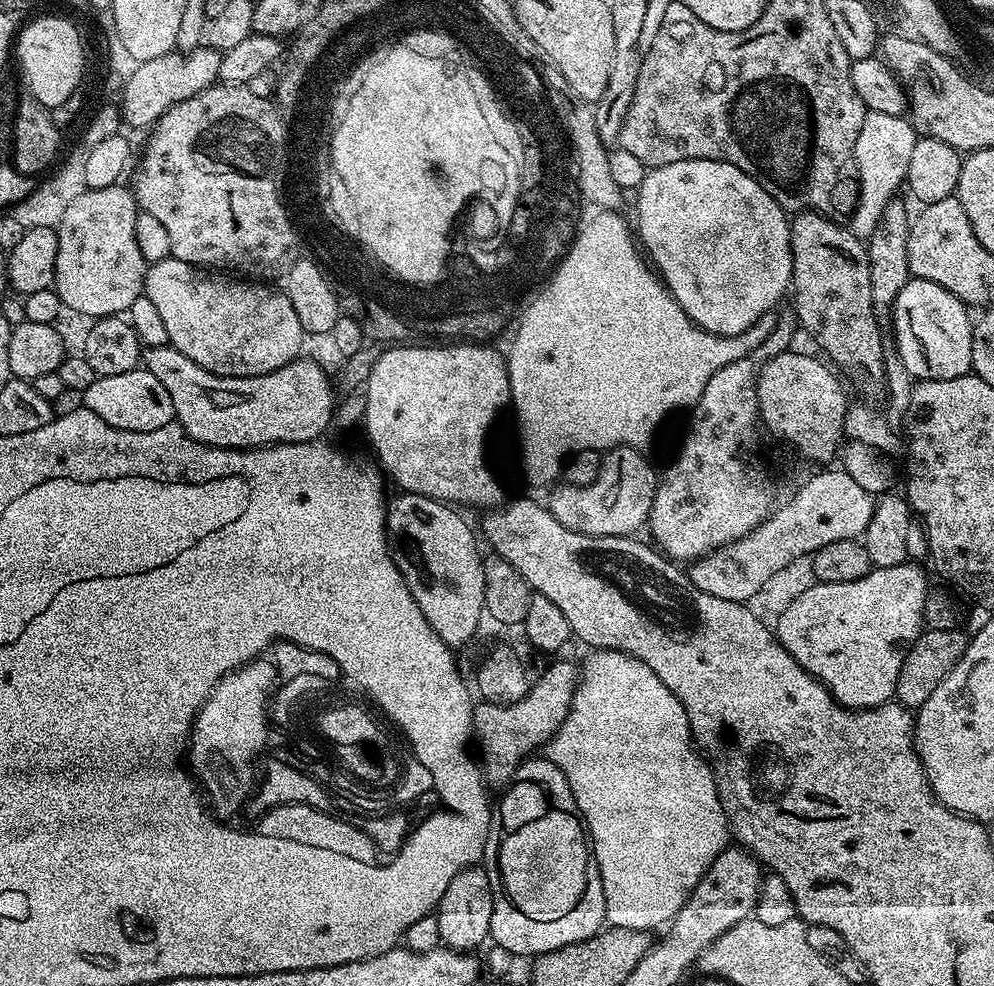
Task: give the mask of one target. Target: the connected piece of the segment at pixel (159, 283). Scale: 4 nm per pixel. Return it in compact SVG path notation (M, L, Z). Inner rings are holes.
M166 259L159 260L156 264L149 264L148 273L144 276L143 295L150 298L150 302L154 302L154 306L158 309L158 314L162 317L162 323L166 326L166 334L168 335L168 343L173 348L182 350L182 354L186 354L186 358L190 358L198 366L202 366L206 370L210 370L215 376L261 376L262 374L270 374L274 370L278 370L282 366L286 366L292 360L297 359L301 355L300 347L304 344L306 333L302 322L298 322L298 314L294 310L294 306L290 306L290 298L287 291L271 288L268 282L253 282L248 278L233 278L228 274L217 274L215 271L209 270L204 266L187 264L181 260Z

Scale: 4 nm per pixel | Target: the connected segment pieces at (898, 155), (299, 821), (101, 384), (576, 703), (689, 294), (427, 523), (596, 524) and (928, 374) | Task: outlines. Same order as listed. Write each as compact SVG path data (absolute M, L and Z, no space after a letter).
M867 111L861 139L866 142L869 140L870 146L859 144L855 148L856 175L860 180L860 194L855 210L848 218L848 227L856 237L867 240L875 232L885 206L895 197L897 193L895 191L899 186L901 188L907 179L918 133L912 127L911 121L905 117L882 114L880 111Z
M279 804L255 821L254 831L265 838L286 838L290 842L302 842L302 846L318 846L320 852L342 854L354 862L377 863L378 849L361 828L355 828L351 820L331 816L309 804Z
M141 366L126 374L110 374L97 376L84 394L84 407L89 408L102 422L114 426L118 430L131 432L149 432L173 423L174 402L170 402L170 394L166 394L166 386L154 378L148 369Z
M598 648L587 654L589 656L585 658L584 665L581 663L578 668L578 679L572 695L570 710L564 721L560 723L560 729L548 741L546 756L547 759L554 762L554 766L558 766L558 770L562 770L562 774L574 794L574 802L578 806L580 817L583 818L584 826L588 830L592 855L596 857L596 865L602 878L602 890L606 898L605 921L613 928L642 930L651 933L652 928L661 927L660 929L663 929L675 918L682 910L683 904L690 898L691 892L698 886L699 880L706 874L708 867L729 847L728 819L724 813L722 802L718 798L716 779L712 768L707 759L694 747L686 710L682 706L682 702L678 702L678 698L674 698L674 694L670 694L670 690L666 690L662 678L658 678L658 674L654 674L654 670L650 670L650 666L646 666L646 662L642 662L625 652Z
M721 160L670 162L666 166L648 170L639 188L635 189L634 196L636 196L636 224L640 227L639 243L642 245L647 259L654 265L660 279L664 281L664 287L668 289L668 293L676 299L678 306L682 306L684 313L699 328L704 328L710 334L719 336L737 336L750 326L754 326L754 322L758 322L758 318L762 314L773 311L777 307L775 304L783 296L785 299L792 282L792 251L790 250L790 230L788 229L790 220L784 209L780 207L780 203L770 194L766 194L764 187L758 182L754 182L754 178L750 178L750 174L738 170L738 166L734 166L730 162Z
M404 492L387 501L386 531L390 541L392 561L404 575L410 594L414 594L414 602L418 602L418 610L430 622L434 634L442 638L449 648L459 650L480 628L480 616L484 611L484 560L480 556L480 548L476 545L476 536L472 528L459 516L455 507L428 496L415 496L413 492Z
M621 446L603 453L600 461L600 473L590 486L574 486L561 483L551 489L552 497L546 500L546 506L570 530L578 534L591 536L630 536L635 537L639 528L643 529L648 523L648 515L654 502L656 485L658 483L657 469L652 469L652 464L643 456L641 449L636 446Z
M908 279L891 306L898 353L911 377L921 380L958 378L972 372L972 326L969 309L950 290L929 280Z

